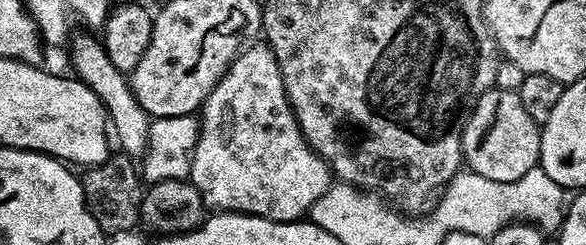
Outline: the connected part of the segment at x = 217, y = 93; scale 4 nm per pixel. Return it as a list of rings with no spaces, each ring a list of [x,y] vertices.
[[[257,43],[249,44],[243,53],[239,53],[239,55],[232,60],[230,67],[222,75],[222,79],[218,79],[214,91],[210,91],[210,95],[204,100],[203,105],[201,105],[198,110],[200,134],[198,135],[196,146],[192,152],[190,180],[194,187],[198,187],[204,204],[209,210],[219,211],[221,213],[249,213],[255,217],[270,219],[271,221],[298,221],[307,218],[309,214],[311,214],[314,203],[318,203],[318,199],[322,199],[322,195],[326,195],[326,191],[334,184],[334,178],[327,163],[310,148],[308,141],[302,135],[300,124],[294,115],[292,104],[284,90],[282,71],[278,67],[278,59],[274,59],[274,51],[266,43],[256,44]]]

